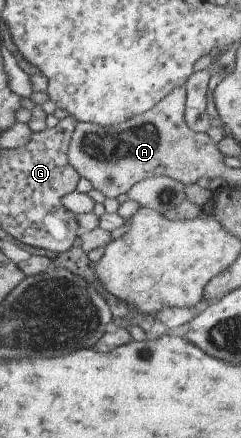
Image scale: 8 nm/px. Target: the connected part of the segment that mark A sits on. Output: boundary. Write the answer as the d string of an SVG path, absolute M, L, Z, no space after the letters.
M184 88L166 94L157 104L141 114L116 125L100 127L79 123L73 129L67 162L78 176L91 182L93 189L107 198L125 194L137 181L149 177L167 177L182 185L195 184L203 178L221 178L223 155L205 133L193 132L184 124Z

